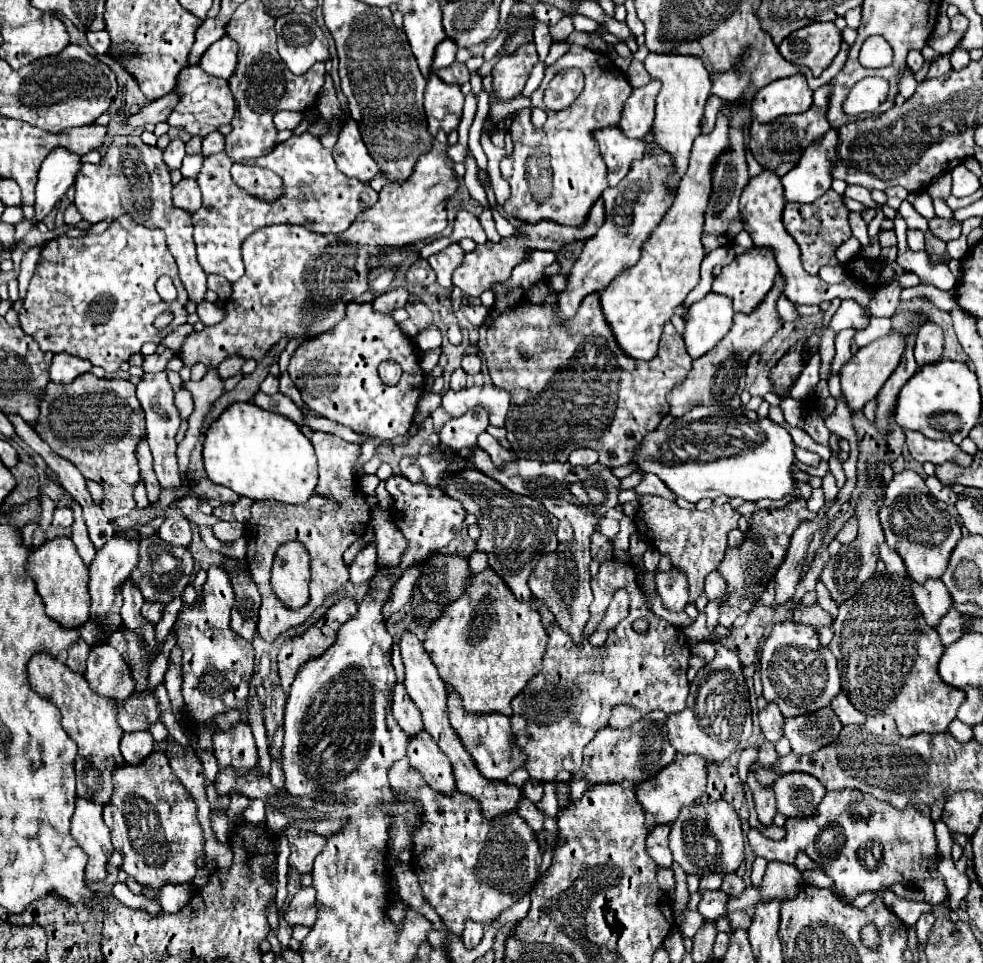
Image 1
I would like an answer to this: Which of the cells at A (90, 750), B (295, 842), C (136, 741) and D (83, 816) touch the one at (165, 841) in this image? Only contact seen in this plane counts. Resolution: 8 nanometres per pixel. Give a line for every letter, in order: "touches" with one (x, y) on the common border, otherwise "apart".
A: touches (112, 783)
B: apart
C: touches (137, 762)
D: touches (107, 827)

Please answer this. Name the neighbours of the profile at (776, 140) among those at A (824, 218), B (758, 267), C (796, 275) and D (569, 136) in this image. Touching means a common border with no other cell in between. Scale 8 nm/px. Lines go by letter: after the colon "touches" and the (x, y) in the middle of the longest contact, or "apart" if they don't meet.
A: apart
B: apart
C: touches (772, 171)
D: apart

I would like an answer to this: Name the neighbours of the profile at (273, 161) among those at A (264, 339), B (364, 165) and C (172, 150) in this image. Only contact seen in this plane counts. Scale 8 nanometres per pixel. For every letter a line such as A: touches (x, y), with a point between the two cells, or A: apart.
A: touches (303, 227)
B: touches (345, 173)
C: apart

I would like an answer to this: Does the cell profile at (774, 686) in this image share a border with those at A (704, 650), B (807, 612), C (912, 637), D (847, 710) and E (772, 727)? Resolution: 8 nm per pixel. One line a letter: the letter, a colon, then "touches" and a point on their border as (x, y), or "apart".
A: apart
B: touches (805, 624)
C: touches (837, 665)
D: touches (833, 697)
E: touches (778, 707)

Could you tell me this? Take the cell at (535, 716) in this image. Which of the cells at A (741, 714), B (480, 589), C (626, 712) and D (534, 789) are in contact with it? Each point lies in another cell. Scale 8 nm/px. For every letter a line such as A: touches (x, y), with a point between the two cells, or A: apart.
A: touches (685, 701)
B: touches (534, 675)
C: touches (625, 705)
D: touches (536, 780)

